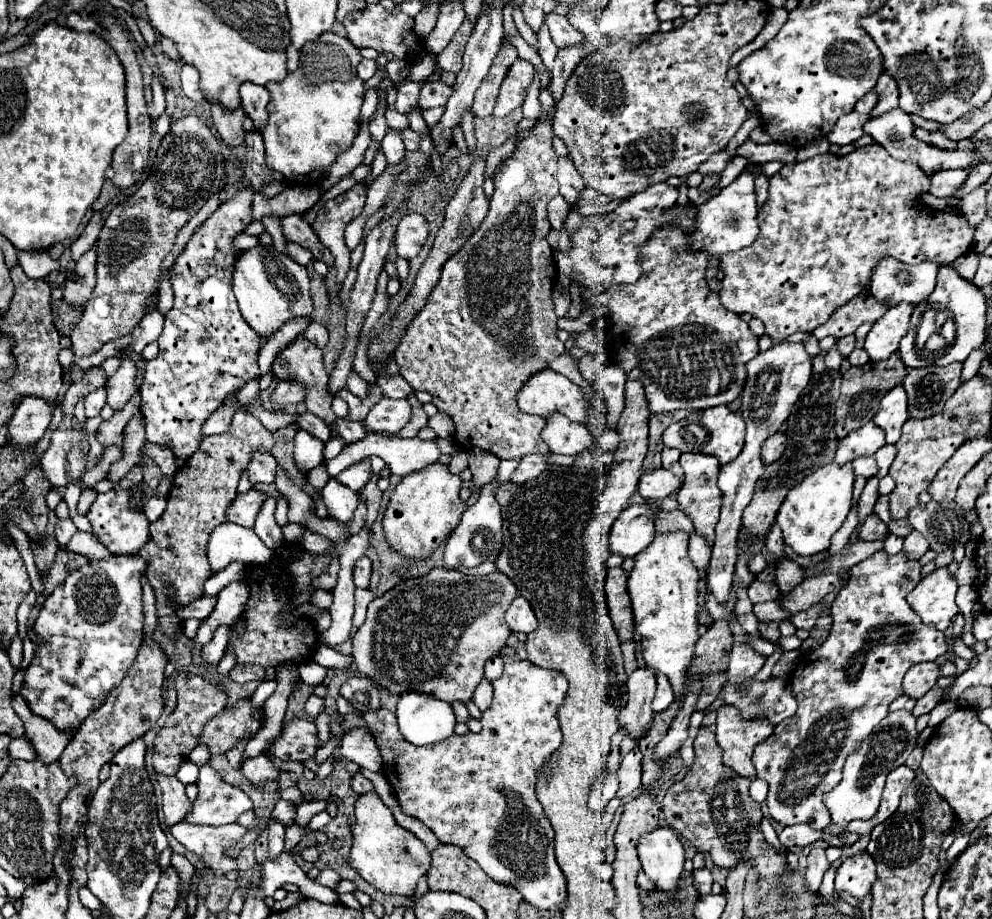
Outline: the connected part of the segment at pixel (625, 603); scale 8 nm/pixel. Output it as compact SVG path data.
M621 567L609 569L607 579L605 579L605 595L607 595L609 613L611 613L619 639L633 641L635 637L633 609L631 609L631 599L627 593L627 573Z

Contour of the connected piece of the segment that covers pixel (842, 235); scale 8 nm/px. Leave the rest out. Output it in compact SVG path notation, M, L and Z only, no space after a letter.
M877 143L845 157L825 153L803 163L787 163L769 181L769 199L757 217L761 229L759 239L747 249L723 255L719 261L725 273L719 297L729 311L751 313L761 319L773 343L781 343L799 331L811 333L827 323L835 309L857 295L869 293L871 273L879 259L893 257L905 265L919 265L923 261L949 265L965 255L973 243L975 227L967 223L961 211L945 213L923 203L921 197L929 193L931 175L923 173L913 161L895 161Z

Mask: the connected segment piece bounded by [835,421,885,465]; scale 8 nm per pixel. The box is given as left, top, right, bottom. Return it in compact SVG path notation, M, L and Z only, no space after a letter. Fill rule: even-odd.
M871 421L871 423L863 425L855 433L849 433L845 439L839 441L835 463L845 465L845 463L851 463L857 457L875 455L875 451L881 449L883 445L885 445L885 433L883 433L883 429L879 429Z

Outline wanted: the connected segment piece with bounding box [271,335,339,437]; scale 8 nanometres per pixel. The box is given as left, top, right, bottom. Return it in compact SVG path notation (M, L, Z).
M303 335L297 337L291 345L287 345L283 351L279 351L279 355L277 355L275 361L273 361L271 373L273 373L279 381L287 381L287 379L291 379L291 381L301 381L306 389L304 402L307 411L311 411L313 415L321 417L321 419L329 425L331 437L339 437L337 425L335 425L337 415L331 411L333 397L331 397L327 389L327 379L329 379L329 375L327 375L327 371L325 371L325 367L323 367L323 351L321 351L319 347L315 347L313 343L309 343Z

